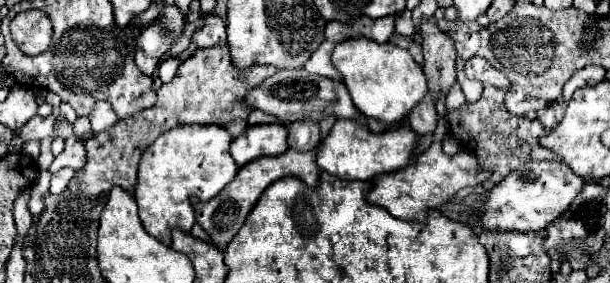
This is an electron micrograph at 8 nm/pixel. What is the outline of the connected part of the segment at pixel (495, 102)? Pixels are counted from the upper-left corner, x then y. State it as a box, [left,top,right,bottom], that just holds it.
[449,57,559,189]

